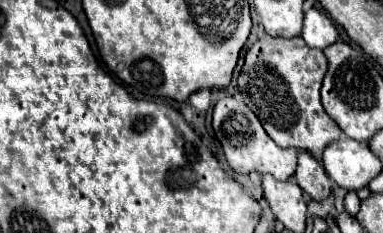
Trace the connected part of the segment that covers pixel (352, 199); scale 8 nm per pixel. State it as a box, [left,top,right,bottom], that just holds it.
[345,191,361,217]

